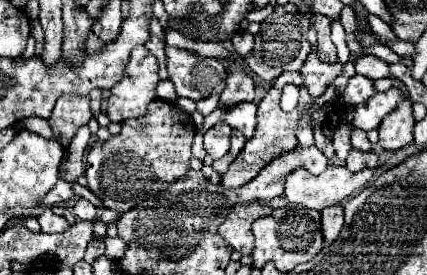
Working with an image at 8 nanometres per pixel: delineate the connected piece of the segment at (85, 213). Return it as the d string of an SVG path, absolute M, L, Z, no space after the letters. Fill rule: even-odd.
M78 198L76 204L74 204L74 214L78 220L96 220L98 218L98 208L94 204L90 204L88 200L82 200Z

